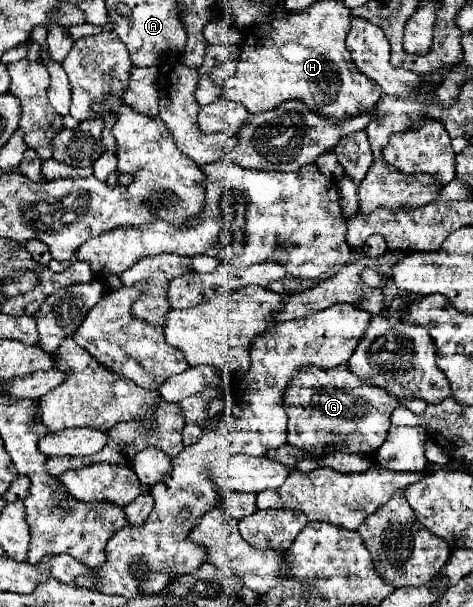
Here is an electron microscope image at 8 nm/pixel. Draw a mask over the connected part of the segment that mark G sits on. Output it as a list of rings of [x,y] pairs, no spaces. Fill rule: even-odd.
[[[346,364],[330,372],[322,368],[302,368],[284,394],[284,408],[288,414],[287,443],[302,450],[321,450],[324,454],[340,450],[372,456],[384,444],[392,426],[390,414],[398,406],[406,406],[414,414],[426,408],[420,400],[394,400],[394,396],[386,396],[382,388],[374,388],[346,372]]]

